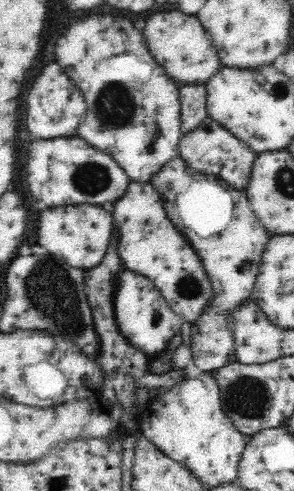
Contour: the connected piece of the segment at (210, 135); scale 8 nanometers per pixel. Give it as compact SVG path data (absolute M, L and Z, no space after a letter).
M207 114L206 118L201 120L194 128L183 133L179 144L179 156L184 159L185 164L190 169L209 176L216 174L221 181L226 180L228 184L232 184L236 188L245 189L250 182L257 153Z

